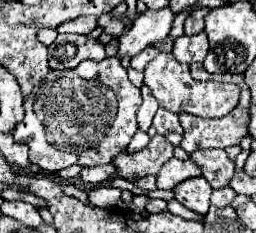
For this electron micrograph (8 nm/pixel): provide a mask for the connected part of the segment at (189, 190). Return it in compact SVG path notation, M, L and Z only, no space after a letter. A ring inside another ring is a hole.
M201 176L201 178L189 178L183 184L173 188L175 198L187 208L193 210L197 214L207 214L209 210L209 198L211 198L211 186L209 182Z

